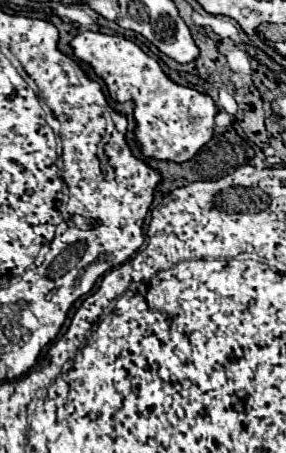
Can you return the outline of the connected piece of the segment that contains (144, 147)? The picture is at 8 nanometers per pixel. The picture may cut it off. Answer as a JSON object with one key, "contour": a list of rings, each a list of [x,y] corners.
{"contour":[[[82,31],[70,41],[70,47],[82,63],[90,65],[92,71],[104,79],[114,101],[134,103],[134,139],[144,157],[184,163],[212,139],[214,117],[218,113],[212,97],[170,81],[162,73],[158,61],[148,57],[132,41],[124,39],[122,35]]]}

